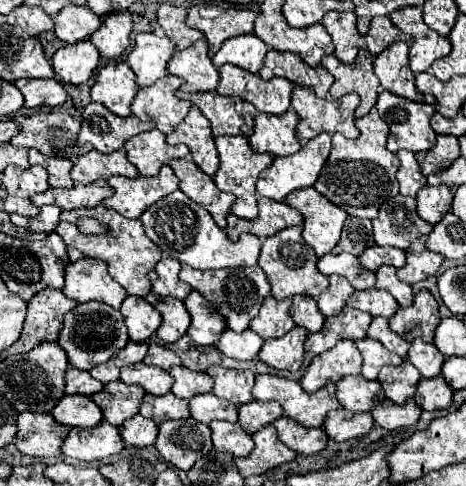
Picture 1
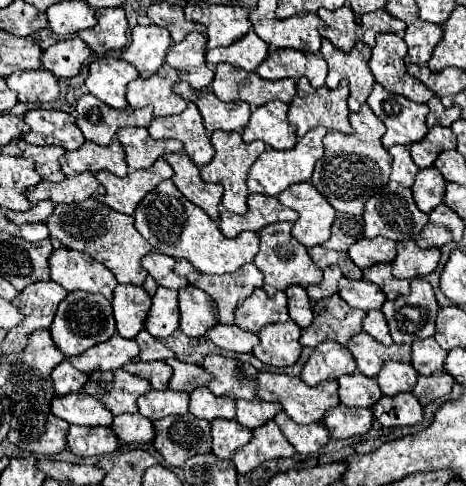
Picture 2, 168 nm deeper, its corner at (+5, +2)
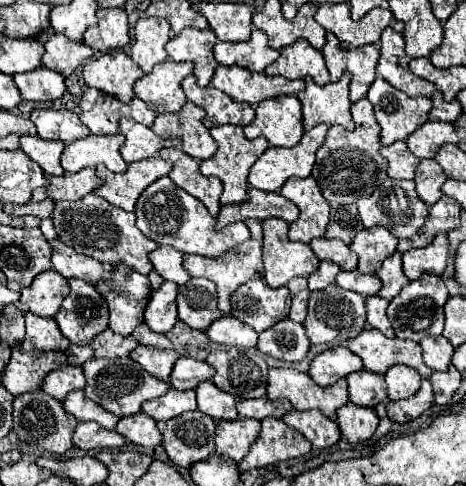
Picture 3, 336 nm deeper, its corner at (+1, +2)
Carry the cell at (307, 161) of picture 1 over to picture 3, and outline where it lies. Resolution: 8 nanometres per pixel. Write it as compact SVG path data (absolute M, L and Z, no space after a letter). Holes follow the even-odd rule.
M319 124L315 126L313 130L305 132L303 134L303 140L293 146L293 148L277 148L277 146L271 146L267 148L259 160L253 164L251 172L249 172L249 184L257 190L265 190L265 192L279 192L281 186L291 178L291 176L297 176L297 178L307 178L313 170L313 164L315 164L315 152L321 148L321 144L325 142L325 136L327 136L327 130L329 126L325 124Z

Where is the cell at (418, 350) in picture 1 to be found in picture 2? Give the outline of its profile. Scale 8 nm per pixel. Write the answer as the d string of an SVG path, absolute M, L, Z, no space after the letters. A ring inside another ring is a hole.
M425 338L425 340L417 340L413 342L413 368L419 374L433 374L443 370L443 362L445 362L447 352L437 344L435 338Z

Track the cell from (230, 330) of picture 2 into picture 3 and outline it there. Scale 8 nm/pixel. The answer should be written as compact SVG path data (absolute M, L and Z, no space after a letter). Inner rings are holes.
M223 316L213 326L209 326L207 336L211 342L221 346L235 346L235 348L251 348L257 344L257 332L251 326L235 320L233 316Z

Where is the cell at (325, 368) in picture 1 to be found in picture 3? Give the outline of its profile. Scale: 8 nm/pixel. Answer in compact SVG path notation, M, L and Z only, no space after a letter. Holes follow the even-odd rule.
M335 346L313 358L309 366L309 376L319 386L331 386L357 370L363 370L361 358L345 346Z

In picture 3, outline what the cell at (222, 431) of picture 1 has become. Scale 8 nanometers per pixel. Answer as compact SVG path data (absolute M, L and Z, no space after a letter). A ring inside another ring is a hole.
M237 418L233 422L219 420L215 430L215 454L227 456L235 462L247 454L249 446L255 442L259 434L259 420Z

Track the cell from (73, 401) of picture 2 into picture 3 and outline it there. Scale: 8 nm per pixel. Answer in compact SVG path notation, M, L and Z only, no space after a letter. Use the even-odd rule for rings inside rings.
M83 390L71 392L71 394L65 398L63 408L65 408L65 412L67 412L69 416L73 416L77 422L89 422L89 420L93 420L93 422L97 422L97 424L101 424L103 428L109 428L109 430L113 430L115 424L117 424L117 420L119 420L119 416L115 416L115 414L111 414L111 412L105 412L99 404L91 402L89 398L85 398Z

